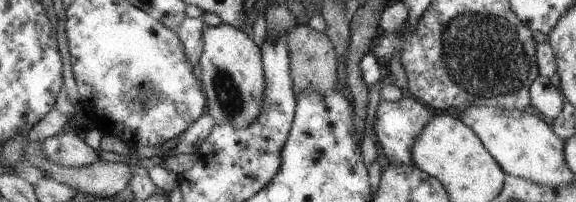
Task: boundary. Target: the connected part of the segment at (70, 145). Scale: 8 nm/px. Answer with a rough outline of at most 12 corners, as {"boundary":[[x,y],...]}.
{"boundary":[[75,132],[42,141],[57,165],[80,168],[99,161],[99,150],[83,145]]}

